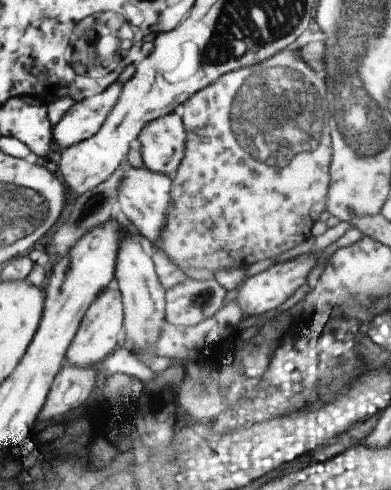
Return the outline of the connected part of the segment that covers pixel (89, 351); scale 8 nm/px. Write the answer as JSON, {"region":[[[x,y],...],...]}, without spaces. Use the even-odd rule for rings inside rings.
{"region":[[[110,288],[104,289],[92,304],[88,307],[88,312],[84,313],[82,324],[78,327],[78,332],[70,343],[70,348],[66,351],[65,358],[67,364],[74,364],[80,368],[100,364],[112,350],[120,346],[119,334],[122,328],[122,298],[121,292]]]}

